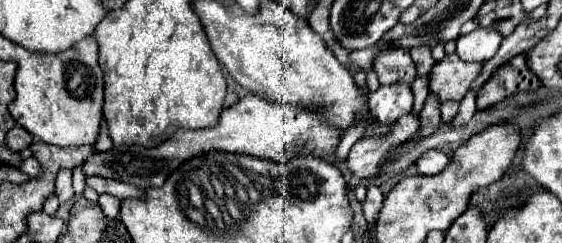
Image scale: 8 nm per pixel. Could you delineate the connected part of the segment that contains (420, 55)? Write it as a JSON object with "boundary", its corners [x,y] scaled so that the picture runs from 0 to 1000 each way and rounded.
{"boundary":[[[737,193],[730,210],[737,259],[740,259],[740,284],[744,284],[744,309],[762,309],[772,276],[772,243],[769,243],[769,218],[765,218],[765,193]]]}

